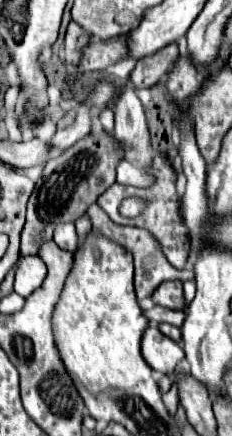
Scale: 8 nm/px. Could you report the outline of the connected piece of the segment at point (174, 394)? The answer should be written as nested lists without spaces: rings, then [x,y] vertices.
[[[175,378],[175,382],[173,382],[171,390],[169,390],[167,394],[163,394],[163,400],[165,400],[165,406],[169,408],[169,412],[171,412],[171,414],[175,414],[175,412],[177,412],[177,406],[179,406],[179,390],[177,388],[177,378]]]

